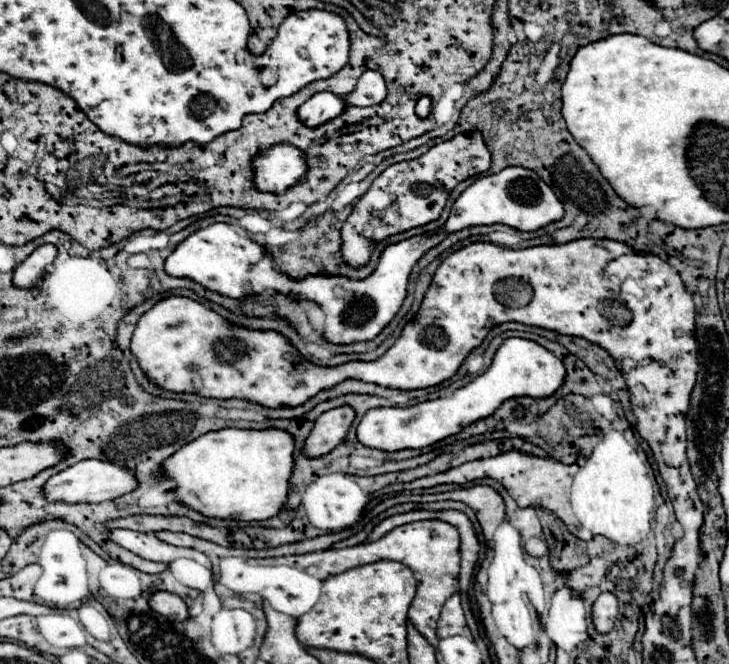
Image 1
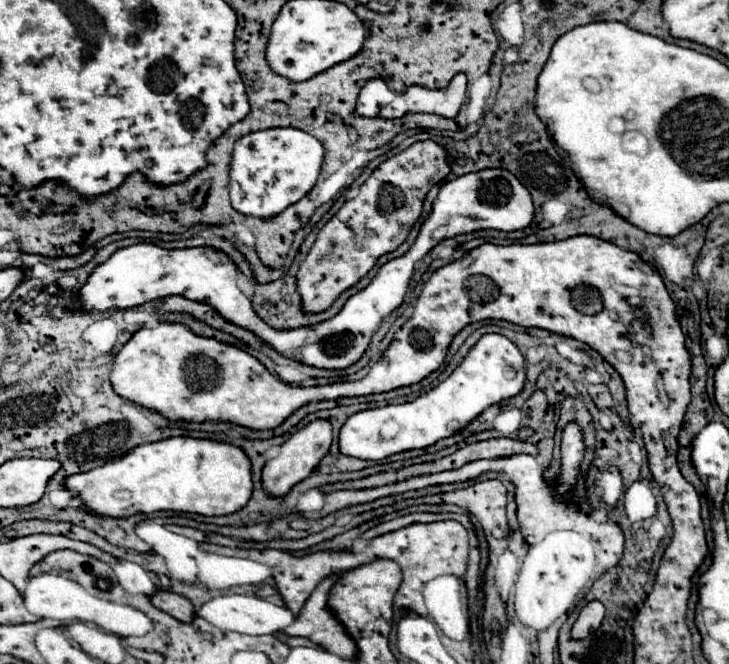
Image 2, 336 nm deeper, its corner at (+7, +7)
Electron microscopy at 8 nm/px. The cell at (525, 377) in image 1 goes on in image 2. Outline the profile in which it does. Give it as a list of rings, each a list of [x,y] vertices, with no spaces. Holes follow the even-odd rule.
[[[485,334],[451,376],[427,394],[405,404],[363,410],[349,416],[339,432],[339,450],[345,456],[361,460],[383,460],[397,452],[427,448],[437,440],[463,430],[485,408],[519,394],[523,384],[525,358],[519,348],[501,334]]]

